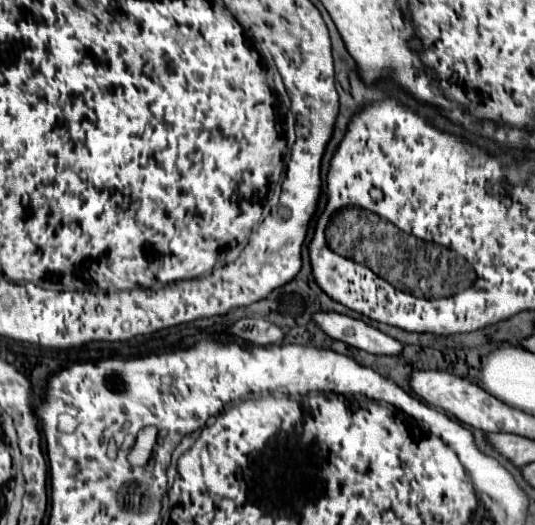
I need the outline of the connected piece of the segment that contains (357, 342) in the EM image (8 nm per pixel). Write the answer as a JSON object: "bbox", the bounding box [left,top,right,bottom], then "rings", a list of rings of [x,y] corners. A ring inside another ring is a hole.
{"bbox":[311,311,403,355],"rings":[[[319,311],[311,315],[311,319],[331,339],[343,341],[355,349],[363,349],[373,355],[399,355],[403,349],[397,339],[355,317],[347,317],[335,311]]]}

